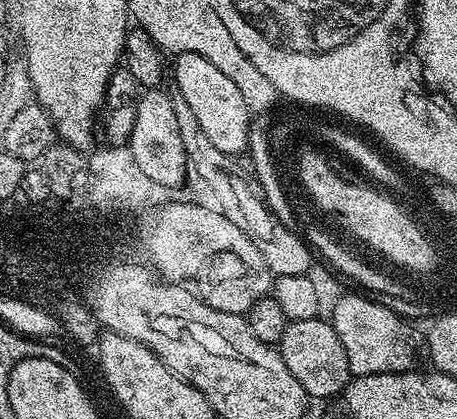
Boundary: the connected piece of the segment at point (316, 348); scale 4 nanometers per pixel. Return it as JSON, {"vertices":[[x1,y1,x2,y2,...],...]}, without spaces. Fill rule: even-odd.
{"vertices":[[312,317,302,321,289,321,279,342,279,352,283,363,287,363,287,371,299,379,310,398,336,398,351,380,347,351,343,351,343,343,339,343,339,335,335,335,328,320]]}

